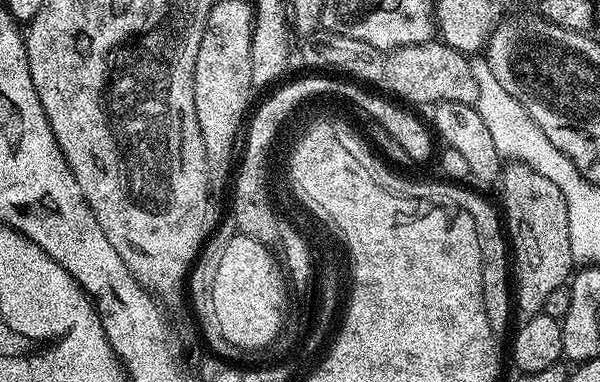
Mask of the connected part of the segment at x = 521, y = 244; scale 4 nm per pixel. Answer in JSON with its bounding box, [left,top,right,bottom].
[498,163,574,315]

